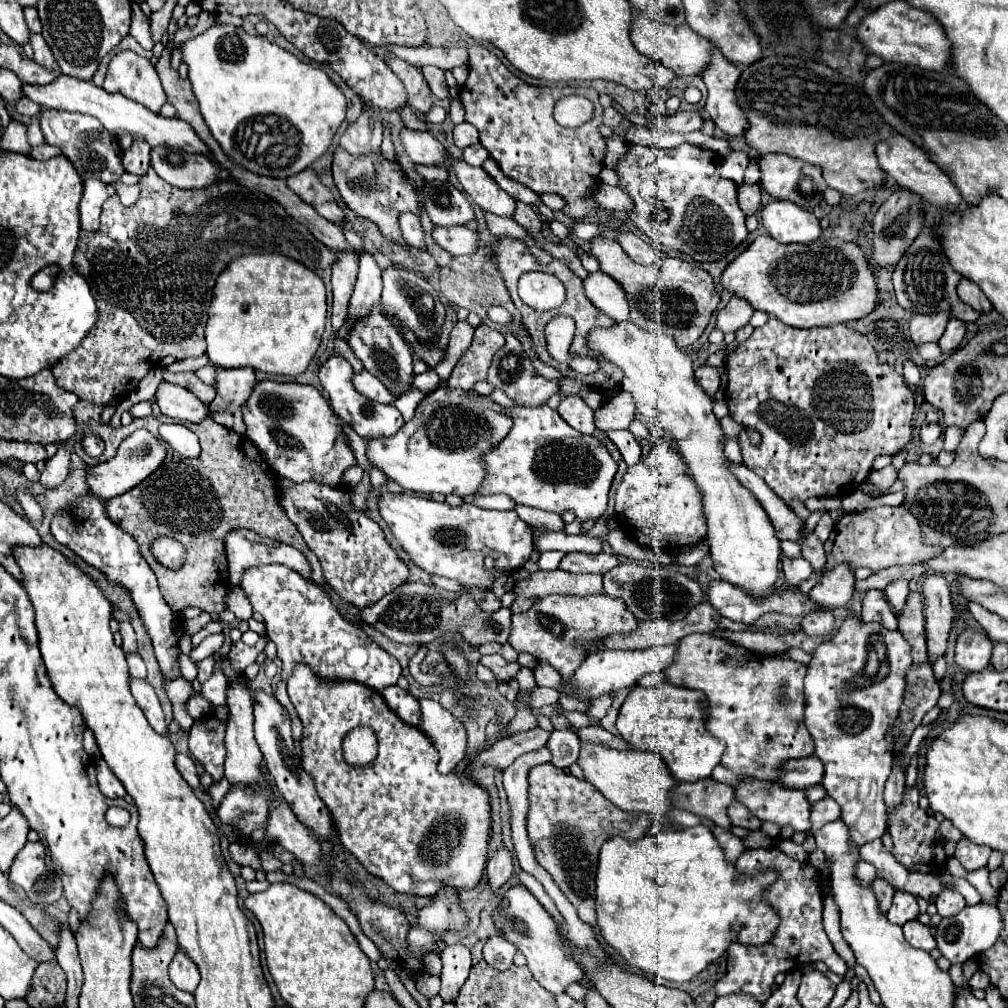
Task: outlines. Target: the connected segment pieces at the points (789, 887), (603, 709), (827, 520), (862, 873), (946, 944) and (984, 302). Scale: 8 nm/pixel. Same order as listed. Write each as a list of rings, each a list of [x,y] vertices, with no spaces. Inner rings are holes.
[[[755,848],[745,850],[737,860],[737,870],[745,874],[757,874],[767,868],[777,868],[779,878],[765,892],[767,902],[777,908],[781,916],[781,924],[777,928],[775,938],[763,946],[743,946],[731,944],[727,950],[727,974],[721,982],[715,984],[717,994],[751,994],[759,1002],[765,1002],[771,996],[771,984],[779,972],[789,972],[791,968],[799,968],[803,964],[825,962],[831,972],[845,976],[847,964],[833,950],[823,924],[821,924],[821,908],[823,898],[819,890],[819,872],[811,864],[799,864],[795,858],[783,854],[779,848]]]
[[[605,694],[605,698],[597,698],[597,702],[589,702],[589,710],[585,716],[591,720],[591,724],[599,724],[601,718],[607,714],[607,708],[611,706],[613,694]]]
[[[825,512],[821,516],[821,520],[817,522],[817,526],[815,526],[815,534],[819,534],[823,540],[827,540],[831,534],[831,530],[833,530],[833,526],[835,526],[833,518],[829,516],[829,512]]]
[[[861,858],[861,862],[857,862],[857,878],[861,878],[861,882],[865,882],[865,886],[871,886],[875,880],[875,866]]]
[[[975,904],[975,906],[965,906],[957,916],[949,916],[943,918],[941,924],[937,926],[937,948],[939,952],[951,962],[951,964],[963,964],[965,960],[977,956],[981,950],[991,948],[1001,934],[1003,922],[1001,922],[1001,914],[997,910],[995,904]]]
[[[961,278],[959,286],[957,286],[957,294],[961,298],[961,302],[973,306],[975,310],[987,314],[991,312],[991,302],[985,298],[985,294],[981,292],[981,288],[975,282],[969,282],[969,278]]]

